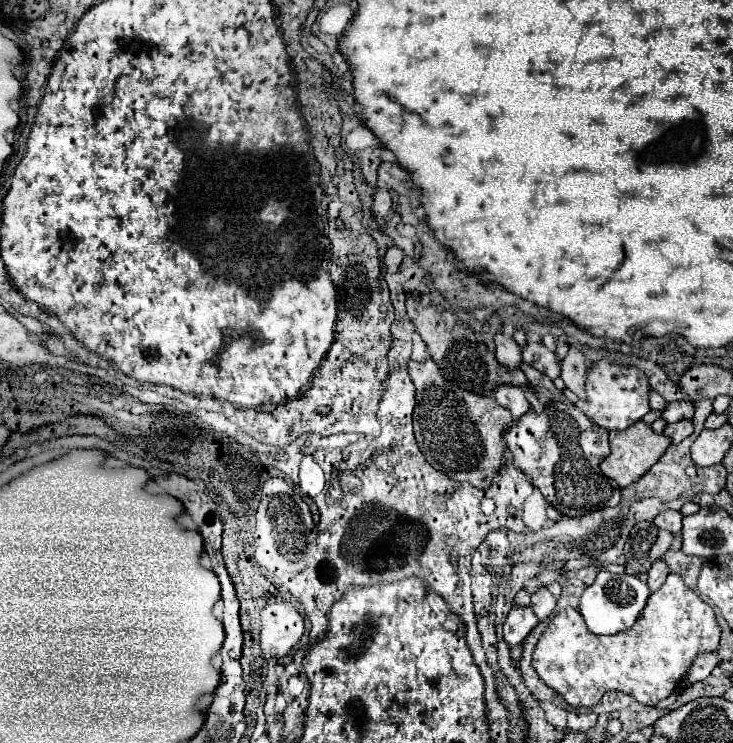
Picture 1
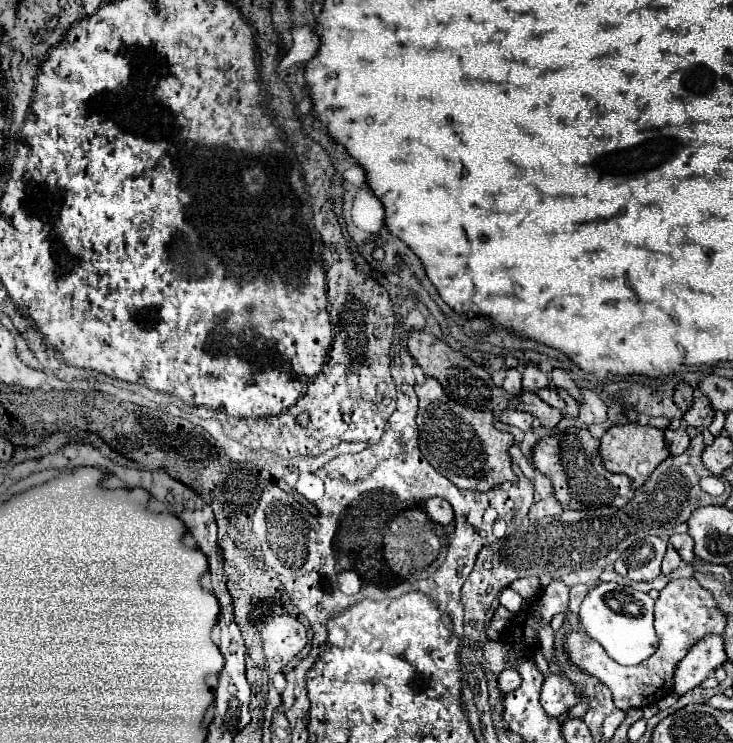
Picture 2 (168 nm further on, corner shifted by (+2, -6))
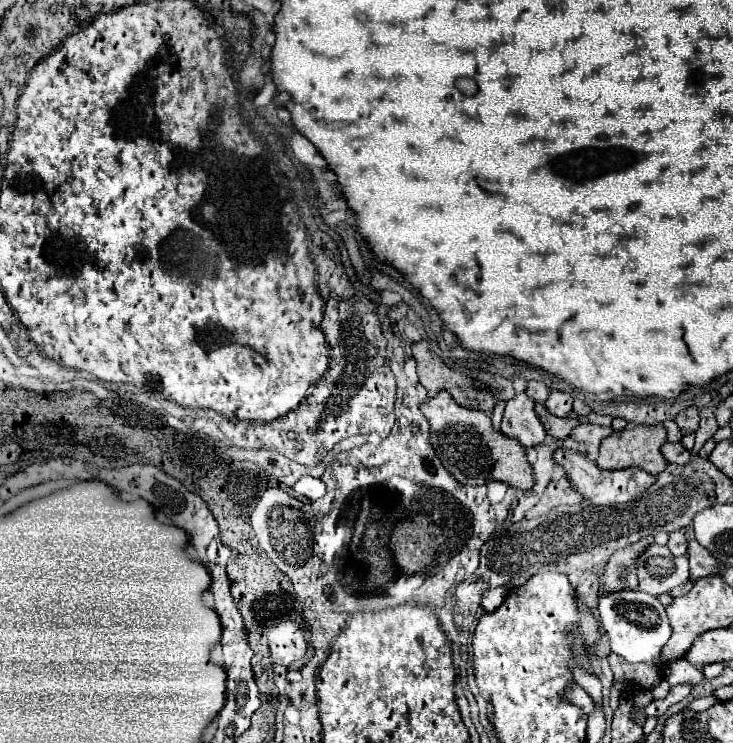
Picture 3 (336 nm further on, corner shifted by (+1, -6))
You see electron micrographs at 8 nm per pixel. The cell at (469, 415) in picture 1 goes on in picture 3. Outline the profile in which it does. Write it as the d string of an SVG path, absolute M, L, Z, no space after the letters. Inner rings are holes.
M440 390L436 396L422 402L420 410L430 422L430 442L436 456L460 484L480 486L490 480L498 480L520 490L532 488L534 478L524 454L524 446L516 438L492 430L492 422L484 412L458 406L446 390Z

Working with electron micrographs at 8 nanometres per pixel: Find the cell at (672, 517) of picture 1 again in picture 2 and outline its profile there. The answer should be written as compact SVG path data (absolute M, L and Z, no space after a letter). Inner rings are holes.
M673 534L669 538L669 542L677 548L677 552L683 558L683 562L693 562L695 560L695 554L693 554L693 538L689 534Z

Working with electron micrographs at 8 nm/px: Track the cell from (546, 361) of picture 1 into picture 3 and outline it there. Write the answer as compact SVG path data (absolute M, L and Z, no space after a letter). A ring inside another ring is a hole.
M530 380L528 382L528 388L526 388L526 394L532 398L532 400L536 400L536 402L546 402L546 398L548 398L548 386L544 384L544 382L538 382L538 380Z

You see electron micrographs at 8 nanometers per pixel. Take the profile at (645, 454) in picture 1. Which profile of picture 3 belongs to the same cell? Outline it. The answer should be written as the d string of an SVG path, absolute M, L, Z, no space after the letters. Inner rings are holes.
M662 424L656 426L632 426L632 428L624 428L618 432L612 432L608 438L602 440L600 444L600 456L596 460L596 464L604 470L624 470L624 468L642 468L648 474L656 476L666 468L666 458L662 458L660 446L666 442L666 430Z

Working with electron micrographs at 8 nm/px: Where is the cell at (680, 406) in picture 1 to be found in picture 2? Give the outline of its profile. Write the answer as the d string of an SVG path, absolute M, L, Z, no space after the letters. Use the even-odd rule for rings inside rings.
M699 394L699 396L695 396L695 402L689 408L689 412L683 416L683 420L685 420L685 424L695 426L695 428L707 428L713 420L713 414L715 414L715 410L713 410L709 398Z

